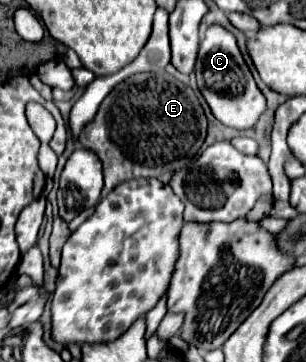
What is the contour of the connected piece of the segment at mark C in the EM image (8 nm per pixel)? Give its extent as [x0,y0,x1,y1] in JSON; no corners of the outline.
[195,24,265,130]

